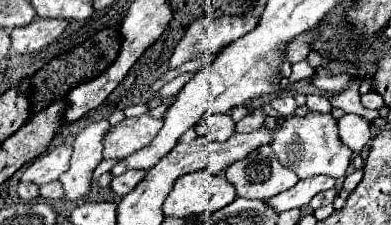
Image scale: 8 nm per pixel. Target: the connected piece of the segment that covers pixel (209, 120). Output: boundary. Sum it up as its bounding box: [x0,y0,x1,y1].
[194,114,234,142]

